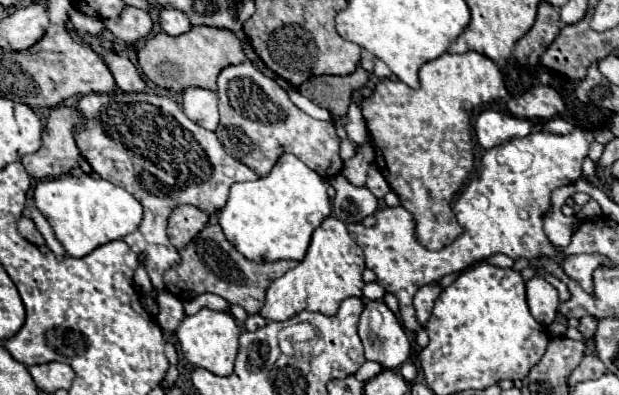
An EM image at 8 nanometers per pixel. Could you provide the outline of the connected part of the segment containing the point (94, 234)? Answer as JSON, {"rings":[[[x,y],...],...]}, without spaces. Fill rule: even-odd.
{"rings":[[[65,174],[39,182],[35,186],[35,206],[47,218],[47,222],[55,230],[57,240],[73,258],[83,258],[95,248],[131,234],[143,220],[141,202],[135,200],[127,190],[103,178],[91,178],[87,174]]]}

